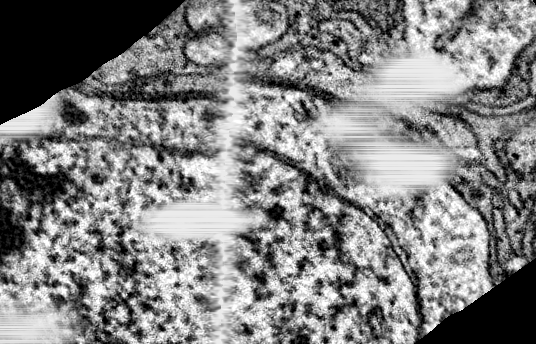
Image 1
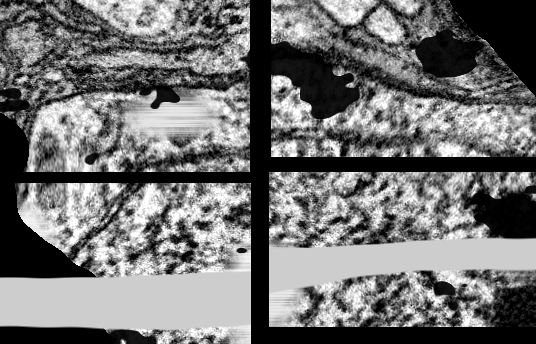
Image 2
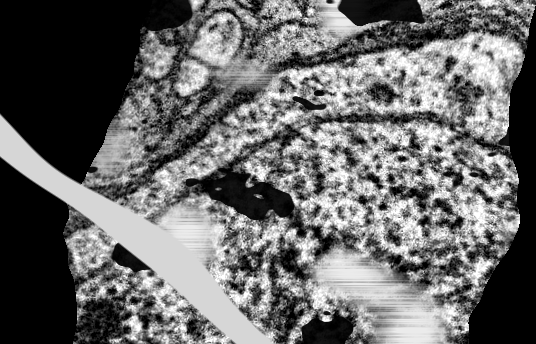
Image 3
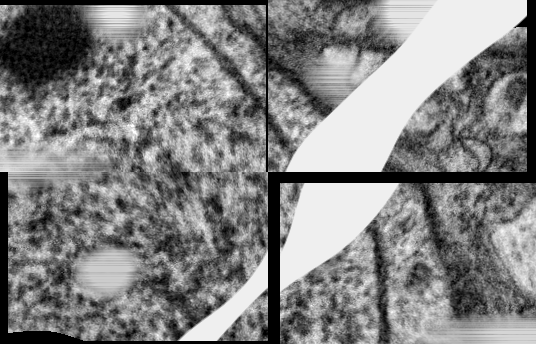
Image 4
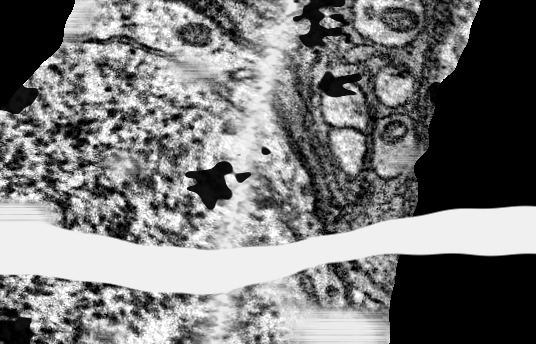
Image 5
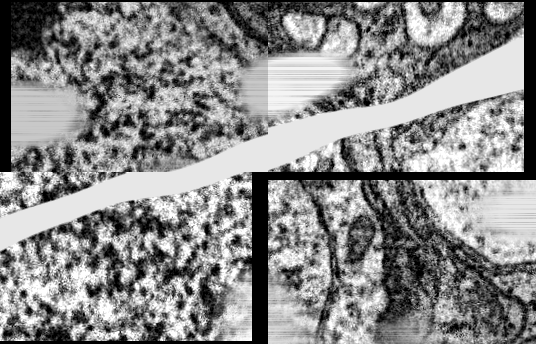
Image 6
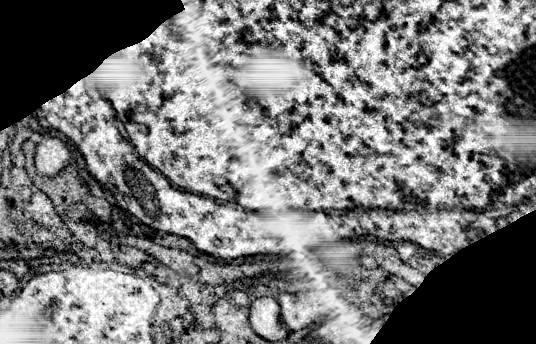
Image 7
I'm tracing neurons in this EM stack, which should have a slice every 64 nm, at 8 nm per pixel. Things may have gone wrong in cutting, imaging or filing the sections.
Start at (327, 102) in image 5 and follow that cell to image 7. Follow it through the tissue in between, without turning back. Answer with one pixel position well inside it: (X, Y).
(263, 315)

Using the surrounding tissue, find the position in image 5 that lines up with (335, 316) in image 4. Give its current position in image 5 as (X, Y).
(123, 82)

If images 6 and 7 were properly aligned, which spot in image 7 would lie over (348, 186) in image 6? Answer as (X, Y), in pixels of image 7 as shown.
(198, 235)

